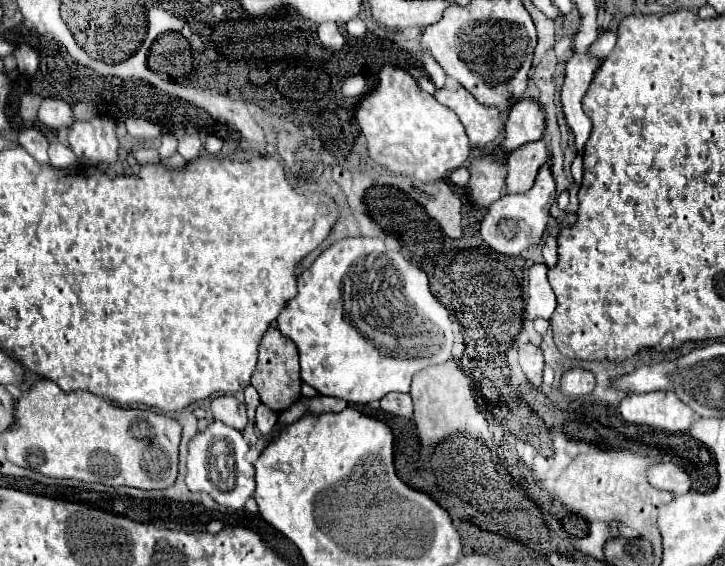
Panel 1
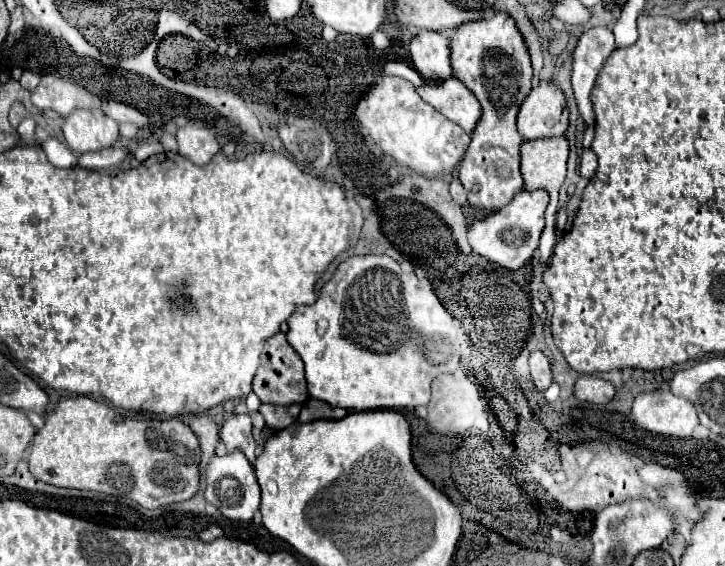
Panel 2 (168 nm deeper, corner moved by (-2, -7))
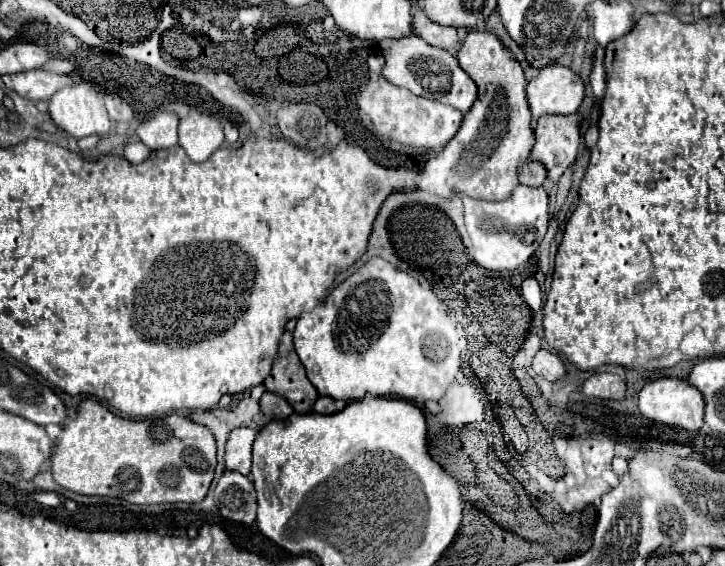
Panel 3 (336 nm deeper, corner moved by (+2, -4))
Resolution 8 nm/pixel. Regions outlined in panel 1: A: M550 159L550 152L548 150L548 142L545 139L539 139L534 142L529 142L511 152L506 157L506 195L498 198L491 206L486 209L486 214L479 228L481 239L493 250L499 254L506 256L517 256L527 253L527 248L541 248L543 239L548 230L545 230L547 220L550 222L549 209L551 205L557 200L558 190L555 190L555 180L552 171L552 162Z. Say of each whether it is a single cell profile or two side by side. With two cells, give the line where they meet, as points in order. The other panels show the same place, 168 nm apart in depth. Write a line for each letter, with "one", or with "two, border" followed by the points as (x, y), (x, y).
A: two, border (548, 160), (537, 170), (533, 185), (530, 188), (520, 194), (506, 195)

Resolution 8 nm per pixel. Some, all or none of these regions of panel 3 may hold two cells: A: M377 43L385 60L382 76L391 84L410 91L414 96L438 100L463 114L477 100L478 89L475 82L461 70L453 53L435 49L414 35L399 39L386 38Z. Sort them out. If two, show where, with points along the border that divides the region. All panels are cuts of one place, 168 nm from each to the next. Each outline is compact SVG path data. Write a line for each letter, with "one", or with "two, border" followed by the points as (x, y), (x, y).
A: one

